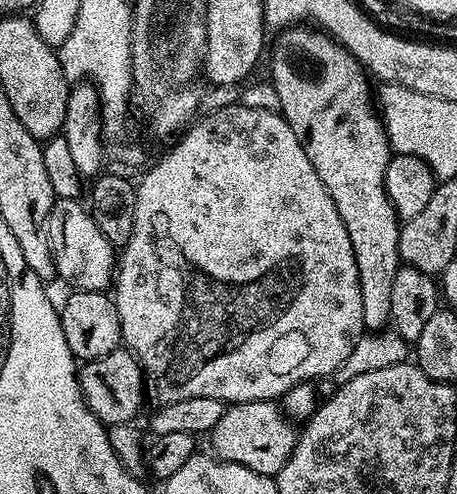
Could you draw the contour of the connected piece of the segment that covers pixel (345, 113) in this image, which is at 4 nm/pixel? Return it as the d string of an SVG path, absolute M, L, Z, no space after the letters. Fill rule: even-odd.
M286 26L276 33L277 41L273 44L268 75L275 86L275 94L279 94L282 118L291 130L295 130L295 138L299 138L303 146L303 154L311 158L311 166L315 166L319 182L327 186L331 202L335 202L335 210L339 210L339 218L343 218L343 226L347 226L347 238L351 238L351 250L359 270L359 294L363 294L365 327L381 330L390 323L391 286L395 283L397 269L402 267L397 250L402 221L391 206L385 189L385 171L391 155L389 139L375 107L371 88L369 92L370 77L359 61L324 31L316 27L297 27L301 26Z

